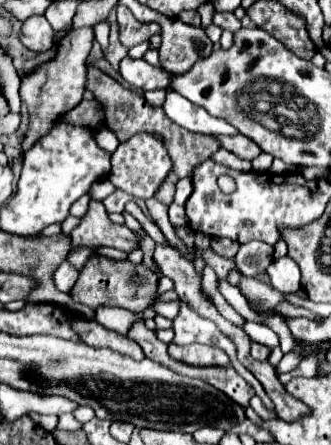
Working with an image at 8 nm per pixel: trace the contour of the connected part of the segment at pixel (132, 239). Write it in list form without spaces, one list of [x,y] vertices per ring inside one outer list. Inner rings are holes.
[[[90,201],[88,213],[82,217],[82,223],[70,233],[70,237],[72,249],[106,245],[130,253],[140,247],[138,235],[132,229],[128,229],[126,225],[114,225],[108,219],[102,201]]]

